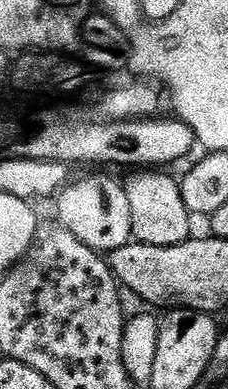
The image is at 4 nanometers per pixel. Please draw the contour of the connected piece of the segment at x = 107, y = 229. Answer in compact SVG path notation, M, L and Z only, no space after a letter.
M89 174L86 178L70 181L69 185L56 195L56 221L61 223L67 232L75 232L87 248L98 252L118 250L129 245L133 238L131 228L131 204L127 192L120 181L108 178L105 174Z

